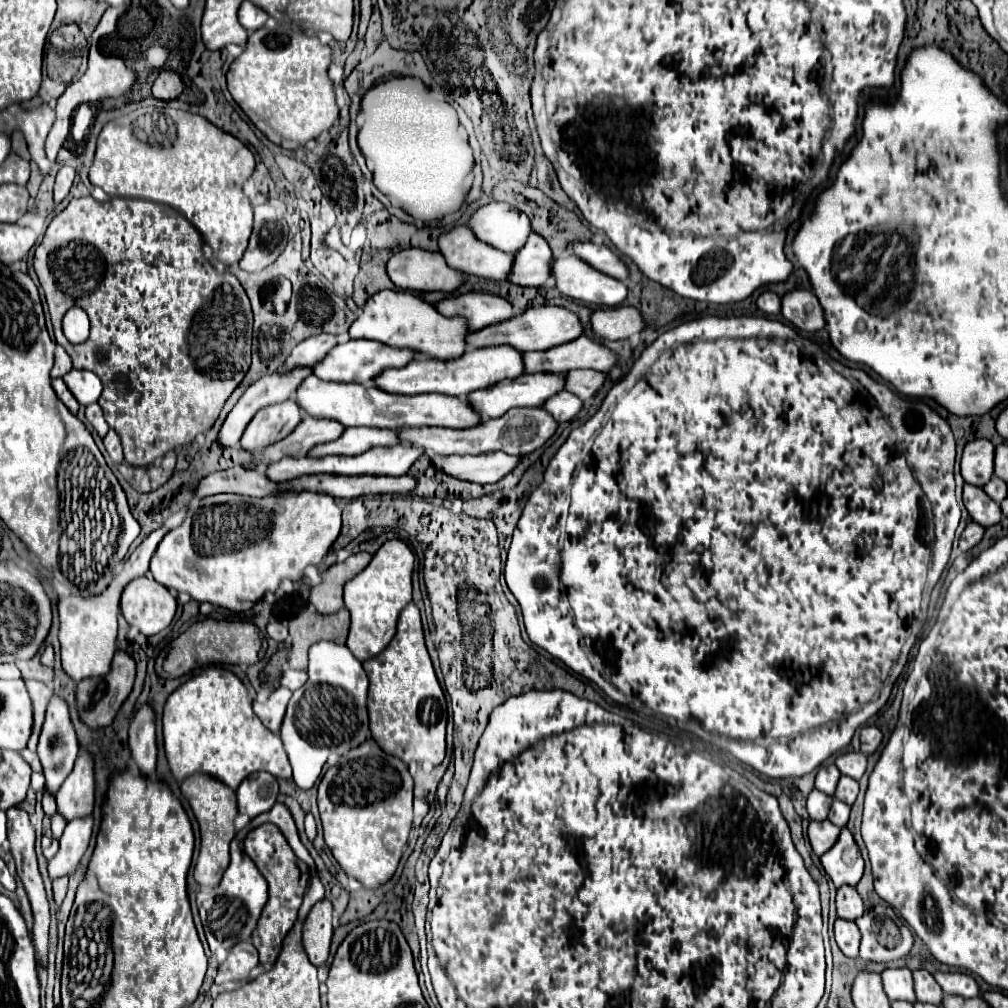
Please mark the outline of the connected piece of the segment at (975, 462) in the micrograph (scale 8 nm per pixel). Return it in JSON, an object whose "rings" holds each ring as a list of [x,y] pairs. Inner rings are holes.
{"rings":[[[974,439],[966,443],[960,465],[966,483],[984,487],[994,475],[994,445],[988,439]]]}

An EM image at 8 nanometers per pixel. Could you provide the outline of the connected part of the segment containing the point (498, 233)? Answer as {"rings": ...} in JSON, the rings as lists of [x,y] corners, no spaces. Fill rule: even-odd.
{"rings":[[[500,201],[480,207],[470,219],[470,229],[480,241],[510,253],[516,253],[532,233],[528,215]]]}

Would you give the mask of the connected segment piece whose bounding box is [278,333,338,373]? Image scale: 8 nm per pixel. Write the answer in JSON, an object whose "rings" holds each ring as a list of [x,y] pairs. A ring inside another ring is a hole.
{"rings":[[[320,333],[320,335],[304,339],[302,343],[298,343],[294,347],[294,351],[290,353],[290,359],[286,359],[286,363],[280,367],[278,373],[294,371],[294,367],[314,367],[320,359],[324,359],[324,355],[336,343],[338,343],[338,339],[334,335],[328,335],[328,333]]]}

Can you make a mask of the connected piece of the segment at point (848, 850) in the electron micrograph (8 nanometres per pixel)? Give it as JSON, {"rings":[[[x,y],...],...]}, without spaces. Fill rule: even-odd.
{"rings":[[[846,827],[842,829],[836,845],[830,851],[826,851],[820,857],[820,861],[822,861],[824,871],[836,885],[836,889],[842,885],[854,887],[860,881],[862,871],[864,871],[864,861],[862,861],[860,849],[854,843],[854,837]]]}

